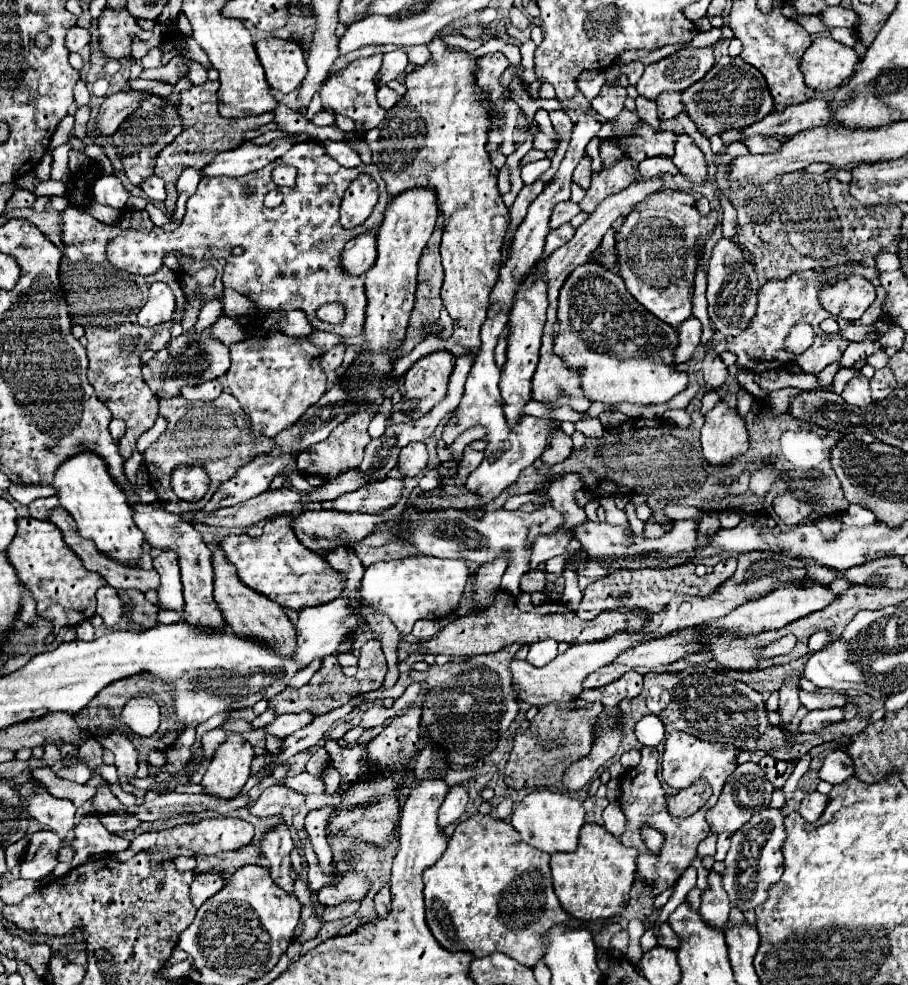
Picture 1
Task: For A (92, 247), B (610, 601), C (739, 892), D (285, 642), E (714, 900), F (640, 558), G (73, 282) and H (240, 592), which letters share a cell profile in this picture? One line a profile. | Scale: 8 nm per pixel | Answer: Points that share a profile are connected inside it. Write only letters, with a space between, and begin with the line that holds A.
A G
B
C
D H
E
F

